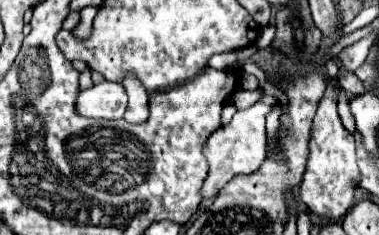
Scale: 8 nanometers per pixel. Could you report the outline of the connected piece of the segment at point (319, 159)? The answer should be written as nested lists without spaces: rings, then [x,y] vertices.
[[[332,77],[328,81],[326,93],[320,99],[318,113],[314,117],[312,125],[312,137],[310,137],[310,159],[306,165],[304,181],[298,191],[298,199],[316,215],[320,217],[332,217],[340,219],[352,205],[354,197],[354,187],[352,181],[360,181],[360,171],[356,165],[356,151],[354,151],[354,137],[344,129],[336,103],[338,103],[338,93],[336,89],[340,87],[340,77]]]

